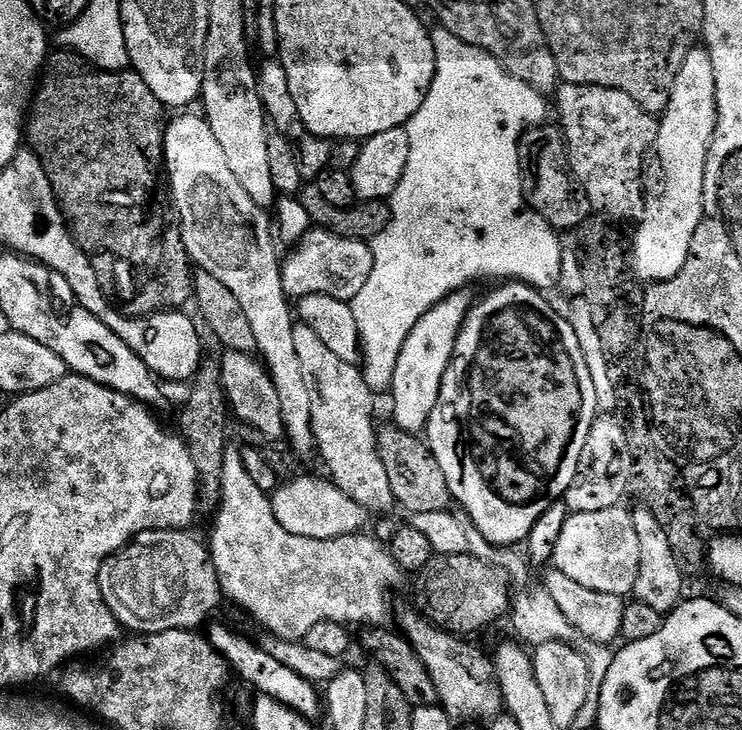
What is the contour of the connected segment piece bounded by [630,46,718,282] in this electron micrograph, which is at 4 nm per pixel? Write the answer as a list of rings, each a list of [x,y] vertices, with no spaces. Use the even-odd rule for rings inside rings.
[[[697,46],[690,50],[690,54],[686,54],[680,61],[680,69],[678,70],[678,78],[674,78],[674,90],[670,90],[670,102],[666,106],[666,110],[659,117],[660,129],[658,130],[658,138],[656,139],[656,147],[654,156],[657,156],[660,162],[660,176],[662,182],[656,189],[651,189],[650,195],[644,202],[644,217],[638,222],[640,228],[636,232],[636,241],[633,239],[630,244],[630,260],[634,265],[634,272],[637,277],[640,276],[647,282],[659,282],[674,278],[682,270],[682,266],[686,266],[686,258],[690,254],[690,242],[694,242],[694,230],[698,230],[698,226],[706,217],[704,214],[704,183],[706,182],[706,158],[708,151],[712,145],[714,138],[714,130],[716,129],[716,119],[718,118],[718,98],[714,88],[714,62],[710,60],[710,54],[707,47]]]

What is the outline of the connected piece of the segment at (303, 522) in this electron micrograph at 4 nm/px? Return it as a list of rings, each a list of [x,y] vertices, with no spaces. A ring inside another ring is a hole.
[[[297,475],[287,482],[281,483],[271,493],[272,513],[282,526],[282,530],[290,530],[290,534],[298,534],[298,538],[314,538],[315,540],[333,540],[343,536],[355,536],[370,520],[370,514],[350,494],[342,494],[331,479],[320,476]]]

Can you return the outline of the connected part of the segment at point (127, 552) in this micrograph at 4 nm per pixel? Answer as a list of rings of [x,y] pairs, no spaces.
[[[146,530],[138,534],[124,548],[106,557],[100,567],[100,589],[106,606],[118,618],[121,629],[132,634],[153,636],[166,630],[200,630],[213,619],[216,607],[222,601],[220,580],[212,565],[209,545],[204,544],[188,530]]]

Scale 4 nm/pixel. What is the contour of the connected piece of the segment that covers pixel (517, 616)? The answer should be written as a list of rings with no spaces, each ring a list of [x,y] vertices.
[[[471,522],[466,523],[466,542],[469,555],[486,561],[488,565],[494,565],[508,576],[509,583],[515,590],[510,605],[510,621],[512,620],[514,630],[519,635],[517,637],[525,645],[535,648],[550,641],[571,643],[577,637],[576,628],[570,625],[562,610],[555,604],[554,598],[546,592],[543,586],[531,588],[529,585],[532,566],[528,559],[528,551],[523,545],[491,544]]]

